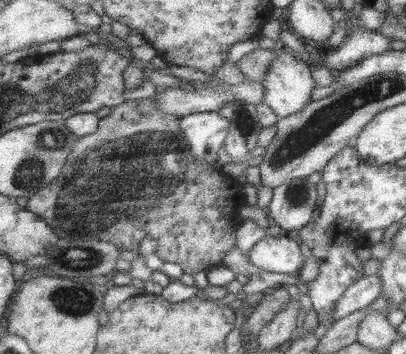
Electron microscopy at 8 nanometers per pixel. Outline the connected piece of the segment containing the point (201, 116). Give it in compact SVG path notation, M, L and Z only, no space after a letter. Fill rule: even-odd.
M198 112L179 117L179 130L192 156L208 164L216 160L217 150L224 146L229 122L216 112Z

